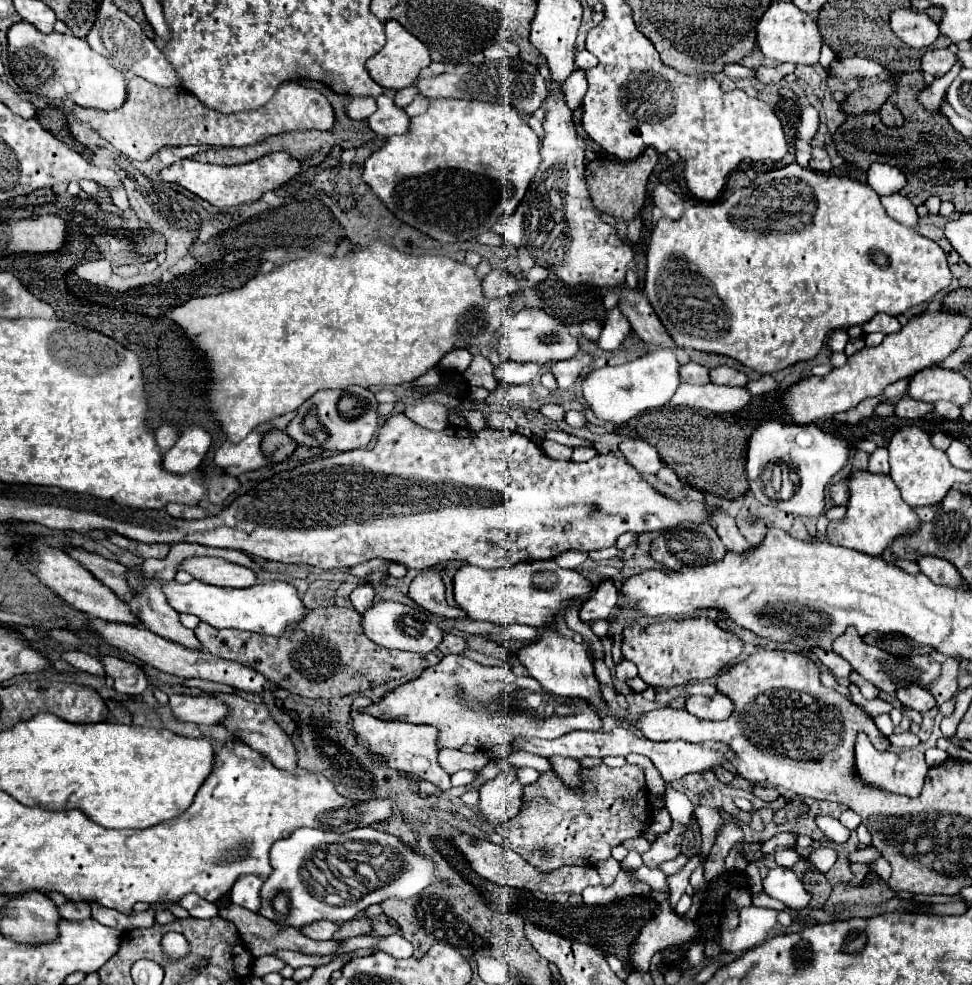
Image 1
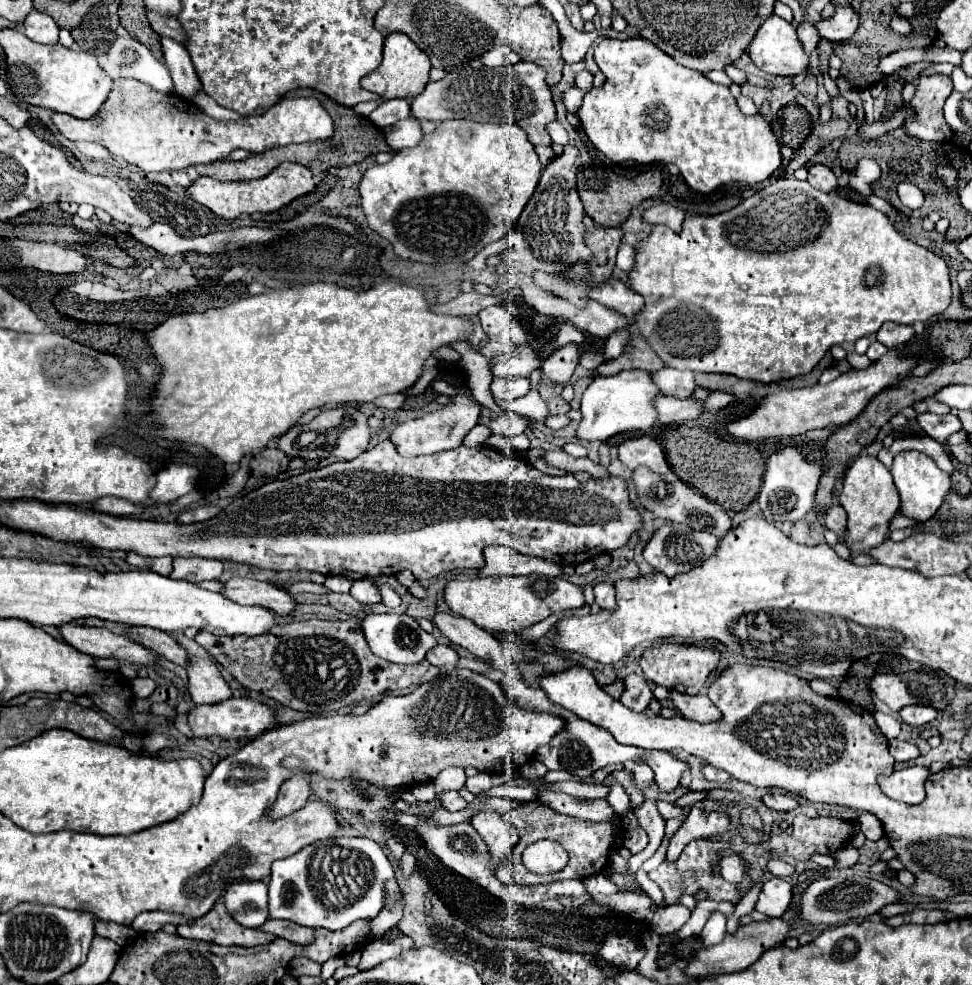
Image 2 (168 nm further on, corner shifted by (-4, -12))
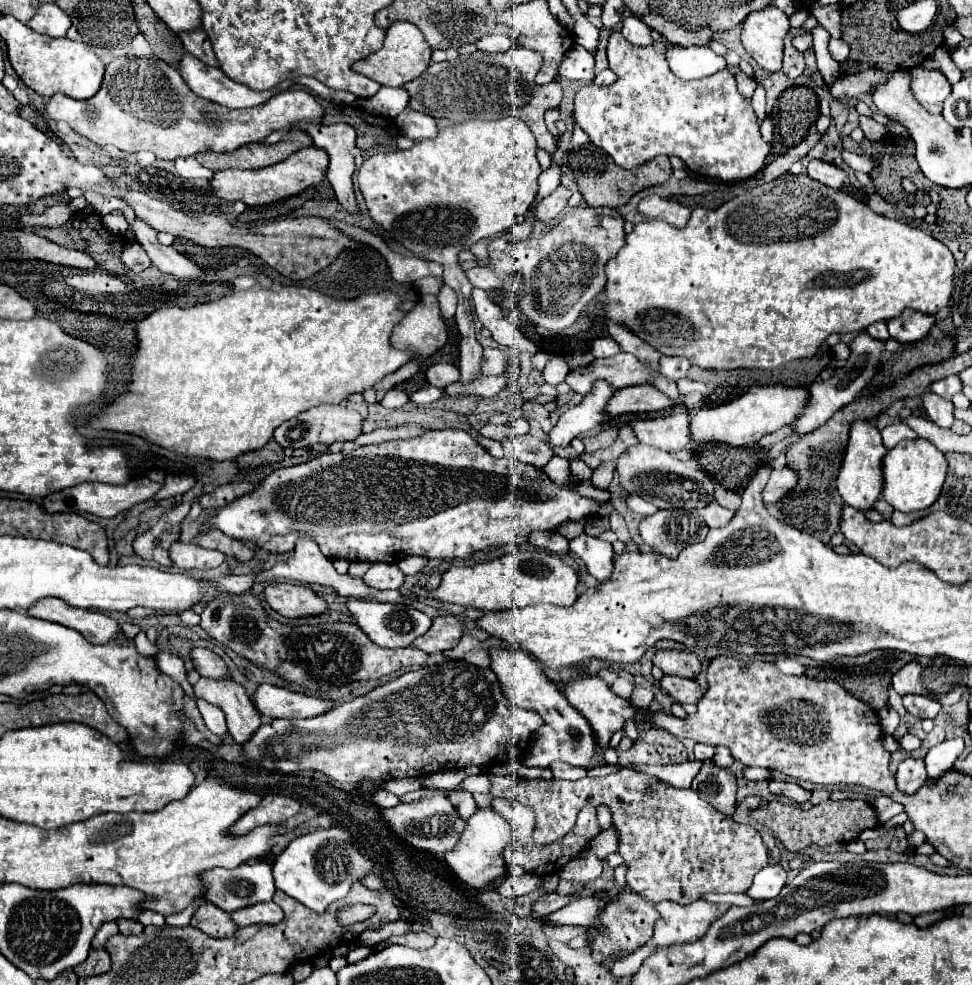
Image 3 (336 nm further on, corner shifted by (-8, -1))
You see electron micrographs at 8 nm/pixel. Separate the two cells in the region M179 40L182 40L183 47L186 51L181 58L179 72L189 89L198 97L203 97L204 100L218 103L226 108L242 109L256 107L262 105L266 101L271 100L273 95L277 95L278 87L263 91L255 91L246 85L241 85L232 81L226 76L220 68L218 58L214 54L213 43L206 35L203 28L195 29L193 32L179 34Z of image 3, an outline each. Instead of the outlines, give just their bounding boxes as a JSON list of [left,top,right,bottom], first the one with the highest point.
[[179,28,220,68],[179,52,279,108]]

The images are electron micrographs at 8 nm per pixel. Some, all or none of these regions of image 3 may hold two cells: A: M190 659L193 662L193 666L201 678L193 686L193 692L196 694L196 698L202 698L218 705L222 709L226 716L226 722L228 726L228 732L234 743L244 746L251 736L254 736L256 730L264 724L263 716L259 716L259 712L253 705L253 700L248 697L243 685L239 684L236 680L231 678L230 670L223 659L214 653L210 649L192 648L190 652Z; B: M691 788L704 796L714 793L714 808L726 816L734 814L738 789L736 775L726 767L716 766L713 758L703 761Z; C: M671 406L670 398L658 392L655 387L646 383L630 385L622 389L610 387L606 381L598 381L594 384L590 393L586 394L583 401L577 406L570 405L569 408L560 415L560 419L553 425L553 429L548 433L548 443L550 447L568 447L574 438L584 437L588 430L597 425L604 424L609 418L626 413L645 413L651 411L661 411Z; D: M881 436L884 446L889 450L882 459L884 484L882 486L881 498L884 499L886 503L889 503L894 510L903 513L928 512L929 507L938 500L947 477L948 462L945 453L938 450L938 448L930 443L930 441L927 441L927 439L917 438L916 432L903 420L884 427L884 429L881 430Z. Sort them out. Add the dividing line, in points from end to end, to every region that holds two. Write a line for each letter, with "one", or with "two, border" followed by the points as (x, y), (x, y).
A: two, border (201, 677), (213, 677), (215, 679), (230, 678)
B: one
C: two, border (617, 389), (603, 408), (603, 413), (608, 418)
D: two, border (916, 438), (900, 440), (889, 450)

